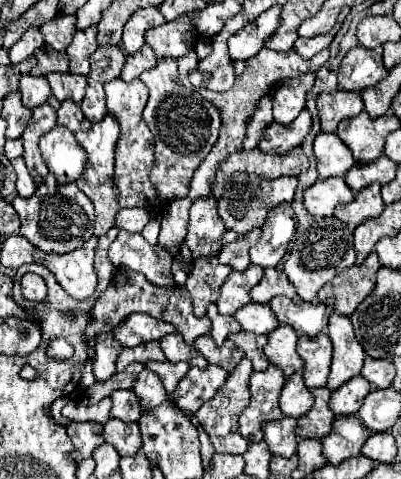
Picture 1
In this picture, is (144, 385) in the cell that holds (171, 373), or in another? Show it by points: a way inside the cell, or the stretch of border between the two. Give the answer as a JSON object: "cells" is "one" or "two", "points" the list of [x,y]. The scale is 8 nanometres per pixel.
{"cells":"two","points":[[144,367],[147,367],[151,372],[159,376],[165,390],[171,396]]}

